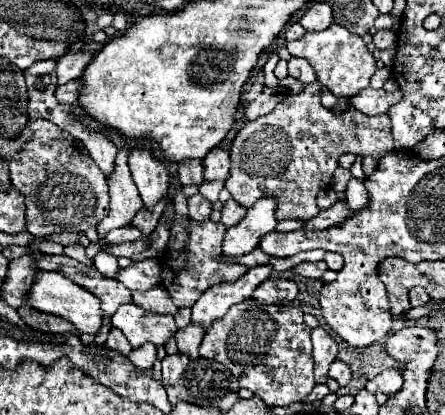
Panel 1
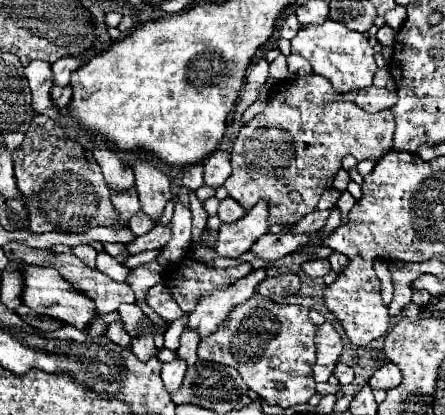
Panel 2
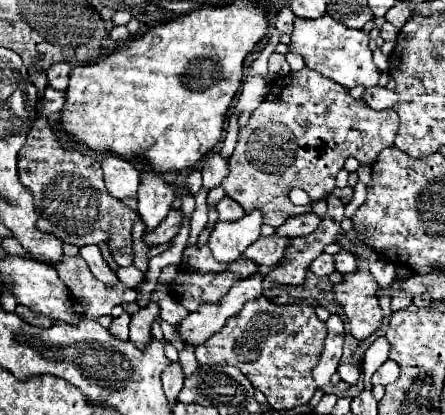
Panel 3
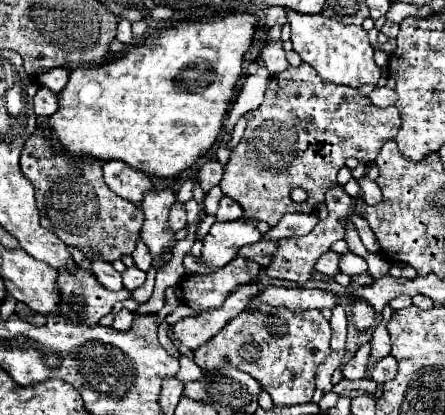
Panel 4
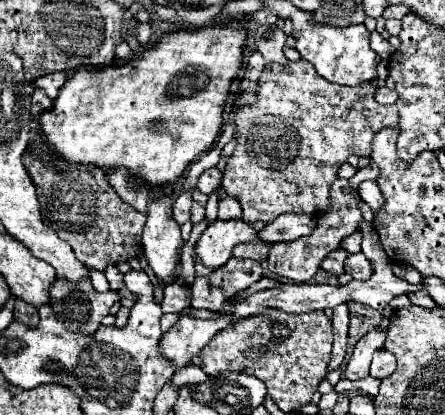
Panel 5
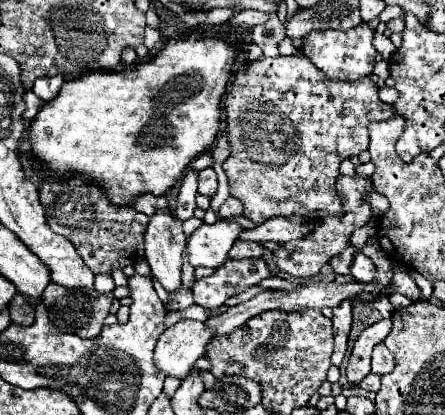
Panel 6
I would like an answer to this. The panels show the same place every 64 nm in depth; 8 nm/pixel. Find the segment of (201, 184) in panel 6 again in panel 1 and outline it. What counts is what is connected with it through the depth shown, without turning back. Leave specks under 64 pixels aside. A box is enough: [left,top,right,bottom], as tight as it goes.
[202,148,230,182]

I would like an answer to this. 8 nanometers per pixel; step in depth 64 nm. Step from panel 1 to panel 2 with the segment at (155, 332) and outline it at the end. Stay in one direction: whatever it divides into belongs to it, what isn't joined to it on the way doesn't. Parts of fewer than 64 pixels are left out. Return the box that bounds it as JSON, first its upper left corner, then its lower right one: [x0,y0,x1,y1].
[118,304,144,336]

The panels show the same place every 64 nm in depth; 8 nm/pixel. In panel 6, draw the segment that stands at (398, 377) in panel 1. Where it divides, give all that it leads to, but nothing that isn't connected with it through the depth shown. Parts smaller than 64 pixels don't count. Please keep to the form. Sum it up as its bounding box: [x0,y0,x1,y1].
[372,342,394,376]

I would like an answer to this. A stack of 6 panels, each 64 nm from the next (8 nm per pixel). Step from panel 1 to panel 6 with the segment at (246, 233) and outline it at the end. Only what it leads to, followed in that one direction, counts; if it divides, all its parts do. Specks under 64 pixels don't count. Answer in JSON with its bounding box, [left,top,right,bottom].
[186,220,242,268]

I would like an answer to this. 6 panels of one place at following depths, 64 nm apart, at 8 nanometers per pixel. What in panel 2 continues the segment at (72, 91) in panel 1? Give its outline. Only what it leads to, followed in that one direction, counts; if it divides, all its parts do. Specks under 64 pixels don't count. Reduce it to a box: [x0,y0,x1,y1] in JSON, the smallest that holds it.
[52,86,72,110]

